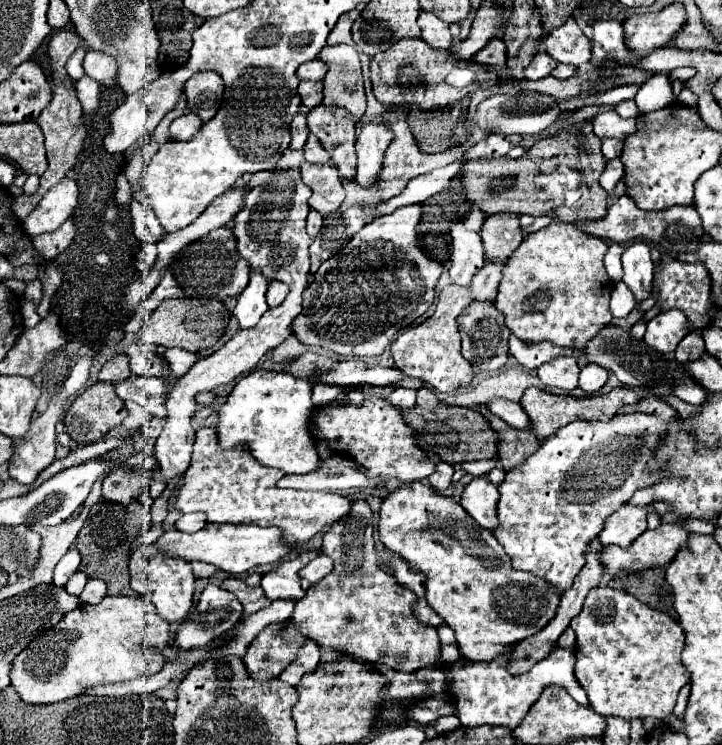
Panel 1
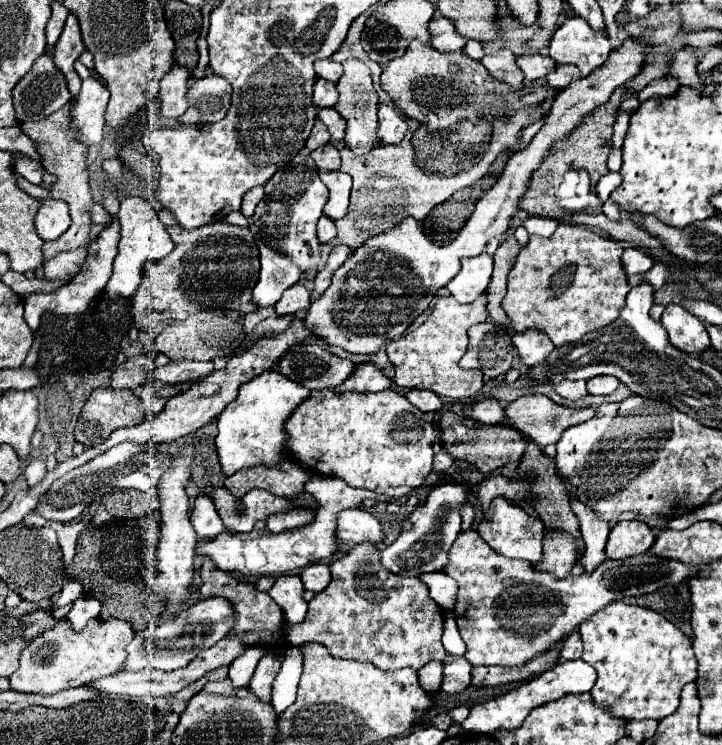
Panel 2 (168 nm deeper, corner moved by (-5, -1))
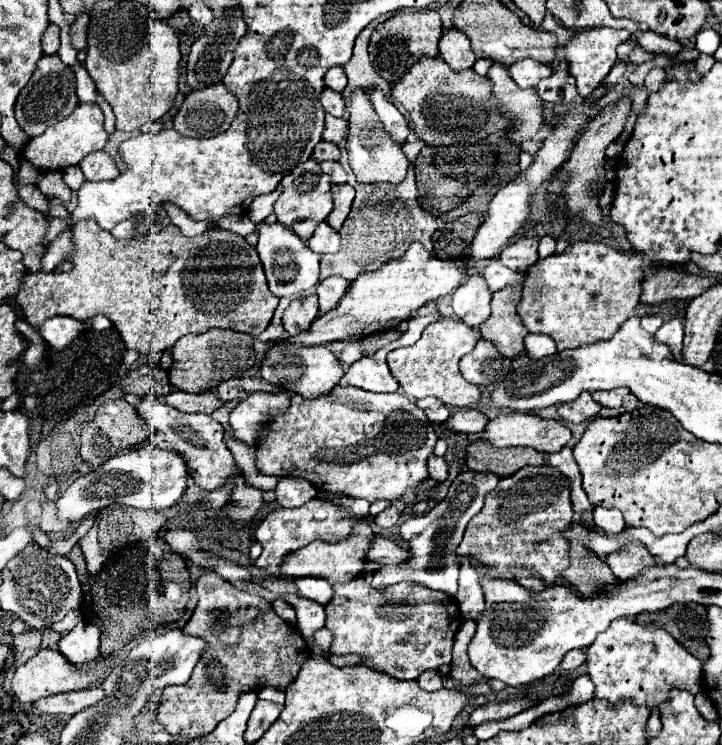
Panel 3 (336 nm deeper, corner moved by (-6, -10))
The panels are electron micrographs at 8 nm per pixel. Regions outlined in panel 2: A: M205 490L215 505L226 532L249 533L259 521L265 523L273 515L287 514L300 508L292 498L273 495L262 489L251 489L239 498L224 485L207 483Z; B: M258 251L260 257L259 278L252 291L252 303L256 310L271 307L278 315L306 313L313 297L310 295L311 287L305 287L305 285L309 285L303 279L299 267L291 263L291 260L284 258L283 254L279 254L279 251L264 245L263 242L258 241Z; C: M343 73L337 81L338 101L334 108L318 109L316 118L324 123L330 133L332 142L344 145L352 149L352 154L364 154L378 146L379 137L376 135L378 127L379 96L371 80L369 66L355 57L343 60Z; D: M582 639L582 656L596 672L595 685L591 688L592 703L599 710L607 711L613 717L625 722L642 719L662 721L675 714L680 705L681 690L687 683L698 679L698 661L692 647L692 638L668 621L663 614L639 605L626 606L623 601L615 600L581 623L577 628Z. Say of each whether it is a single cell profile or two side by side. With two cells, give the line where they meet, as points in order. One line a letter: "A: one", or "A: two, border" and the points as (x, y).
A: one
B: two, border (302, 279), (289, 286), (274, 303), (274, 307)
C: two, border (333, 108), (345, 122), (344, 141)
D: one

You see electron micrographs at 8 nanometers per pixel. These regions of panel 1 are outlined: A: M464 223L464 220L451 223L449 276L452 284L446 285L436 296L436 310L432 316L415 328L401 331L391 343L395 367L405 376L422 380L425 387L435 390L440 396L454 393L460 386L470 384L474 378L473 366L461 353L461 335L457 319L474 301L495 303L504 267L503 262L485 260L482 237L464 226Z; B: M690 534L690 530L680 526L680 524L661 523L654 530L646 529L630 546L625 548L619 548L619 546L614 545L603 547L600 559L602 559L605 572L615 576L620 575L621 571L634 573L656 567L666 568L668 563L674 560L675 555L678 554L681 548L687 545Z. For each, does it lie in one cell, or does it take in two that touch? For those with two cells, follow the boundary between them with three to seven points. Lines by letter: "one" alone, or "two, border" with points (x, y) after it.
A: two, border (486, 261), (473, 276), (469, 285), (452, 284)
B: one

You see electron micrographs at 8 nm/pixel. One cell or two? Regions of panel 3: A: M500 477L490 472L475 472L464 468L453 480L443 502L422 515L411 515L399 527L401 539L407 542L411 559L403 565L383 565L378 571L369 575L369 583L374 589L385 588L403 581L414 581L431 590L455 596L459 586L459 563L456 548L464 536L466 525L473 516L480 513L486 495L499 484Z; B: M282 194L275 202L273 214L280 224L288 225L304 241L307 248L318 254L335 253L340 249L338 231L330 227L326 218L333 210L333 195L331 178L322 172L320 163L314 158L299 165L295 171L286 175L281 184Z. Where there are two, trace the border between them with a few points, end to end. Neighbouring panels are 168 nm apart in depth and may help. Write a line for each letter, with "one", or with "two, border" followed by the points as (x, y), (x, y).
A: one
B: two, border (324, 221), (322, 220), (313, 229), (311, 235), (304, 242)

